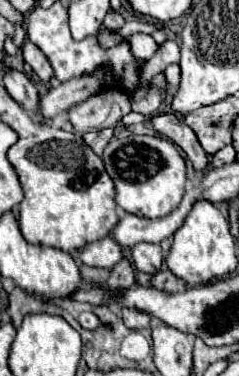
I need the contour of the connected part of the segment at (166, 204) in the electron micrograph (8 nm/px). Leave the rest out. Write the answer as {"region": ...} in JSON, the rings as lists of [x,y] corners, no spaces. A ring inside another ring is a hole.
{"region":[[[149,135],[111,139],[105,147],[103,163],[117,189],[115,203],[127,213],[157,219],[169,215],[181,203],[185,193],[185,159],[169,139]]]}

